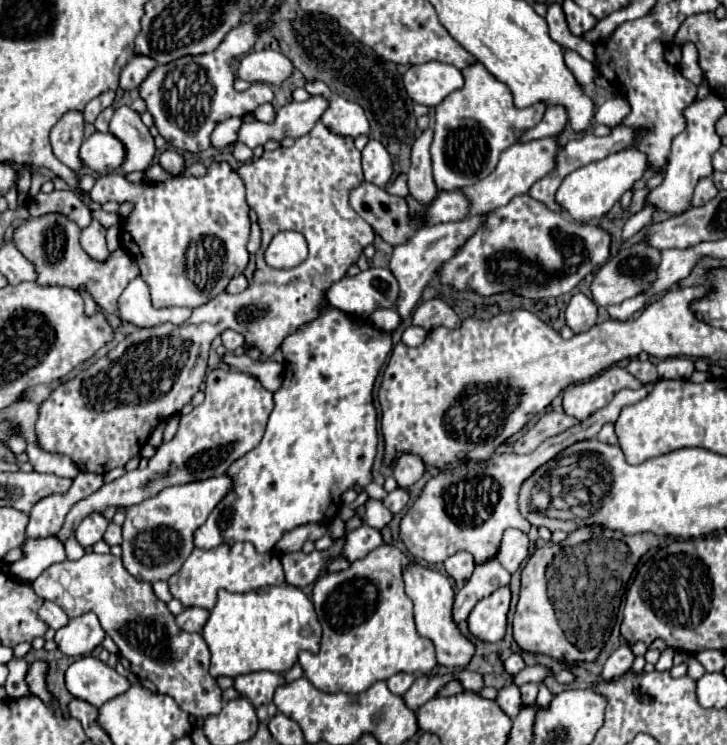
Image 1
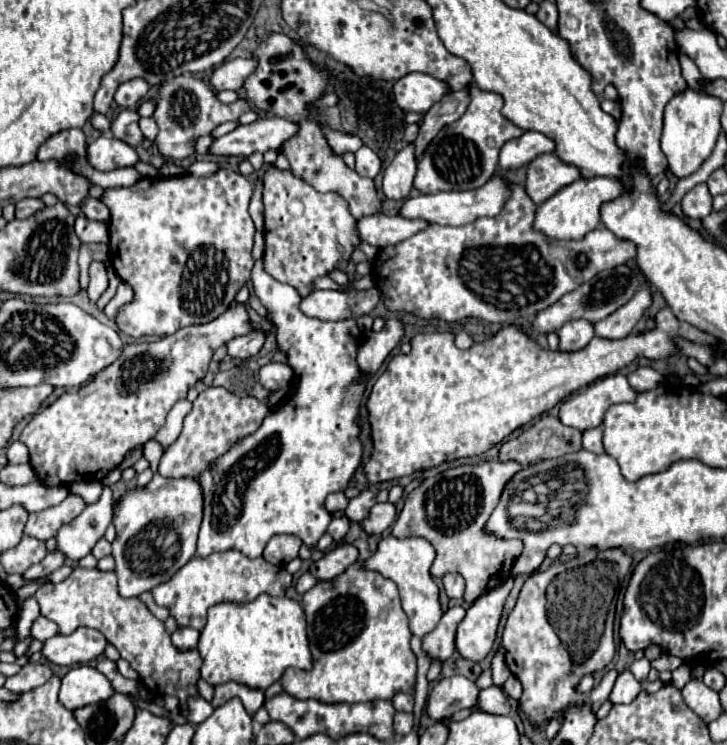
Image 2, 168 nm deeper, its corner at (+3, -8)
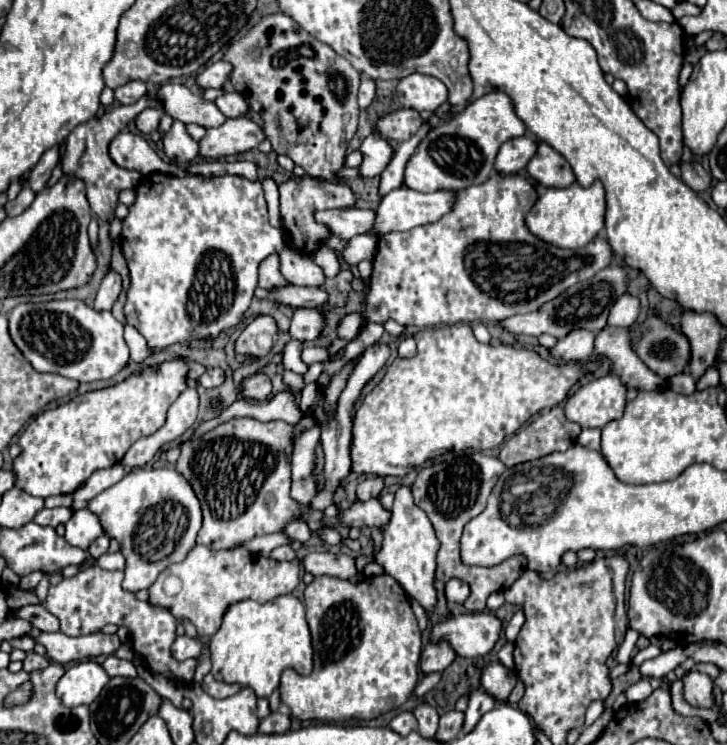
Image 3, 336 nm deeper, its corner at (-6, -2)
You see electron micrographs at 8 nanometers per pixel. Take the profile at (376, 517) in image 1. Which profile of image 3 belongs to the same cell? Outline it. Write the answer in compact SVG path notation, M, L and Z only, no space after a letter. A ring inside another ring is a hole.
M372 476L372 478L366 478L364 482L358 484L358 500L370 500L370 498L378 498L378 494L382 492L384 488L384 478L382 476Z

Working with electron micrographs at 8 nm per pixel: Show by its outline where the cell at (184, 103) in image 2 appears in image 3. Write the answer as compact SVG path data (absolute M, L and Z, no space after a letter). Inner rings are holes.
M174 122L170 132L164 136L164 152L178 164L190 164L198 156L198 144L190 138L182 122Z

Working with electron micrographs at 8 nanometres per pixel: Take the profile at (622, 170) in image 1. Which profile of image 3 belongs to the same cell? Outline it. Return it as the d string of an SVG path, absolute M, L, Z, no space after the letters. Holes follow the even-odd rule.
M574 182L566 188L542 190L536 204L526 214L524 224L534 236L544 240L546 244L552 244L556 248L576 250L586 246L604 228L604 212L606 212L606 200L602 182L594 182L590 188L582 188Z

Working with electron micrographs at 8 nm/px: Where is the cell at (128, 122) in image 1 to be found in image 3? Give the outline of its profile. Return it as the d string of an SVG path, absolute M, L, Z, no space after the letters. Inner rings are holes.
M146 108L146 110L142 110L142 114L138 114L138 118L136 118L136 126L138 126L138 130L142 132L142 134L150 134L150 132L154 132L156 128L158 128L158 122L160 122L160 118L162 118L162 110L154 110L154 108Z

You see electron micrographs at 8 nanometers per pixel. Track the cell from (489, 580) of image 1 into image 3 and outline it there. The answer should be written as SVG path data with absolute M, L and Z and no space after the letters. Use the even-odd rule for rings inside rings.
M438 642L438 646L426 646L420 656L420 670L422 674L432 674L432 672L444 672L450 662L456 658L454 650L446 646L446 642Z

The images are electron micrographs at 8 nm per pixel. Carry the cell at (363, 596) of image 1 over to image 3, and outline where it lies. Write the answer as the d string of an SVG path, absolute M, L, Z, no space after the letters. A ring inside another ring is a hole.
M388 574L382 576L374 576L374 578L366 578L358 584L350 584L348 580L340 580L334 576L318 576L314 578L306 590L304 590L304 604L306 604L306 620L312 632L312 648L314 648L314 670L308 676L300 676L294 670L284 670L282 678L280 678L280 700L282 704L286 704L290 708L290 716L298 718L298 720L334 720L334 722L344 722L344 720L372 720L378 718L380 714L386 714L390 710L400 708L414 692L414 686L418 684L420 672L418 672L418 664L420 664L420 650L422 650L422 638L420 638L420 630L416 624L416 616L412 612L410 600L406 596L406 592L402 590L402 586L390 578Z

